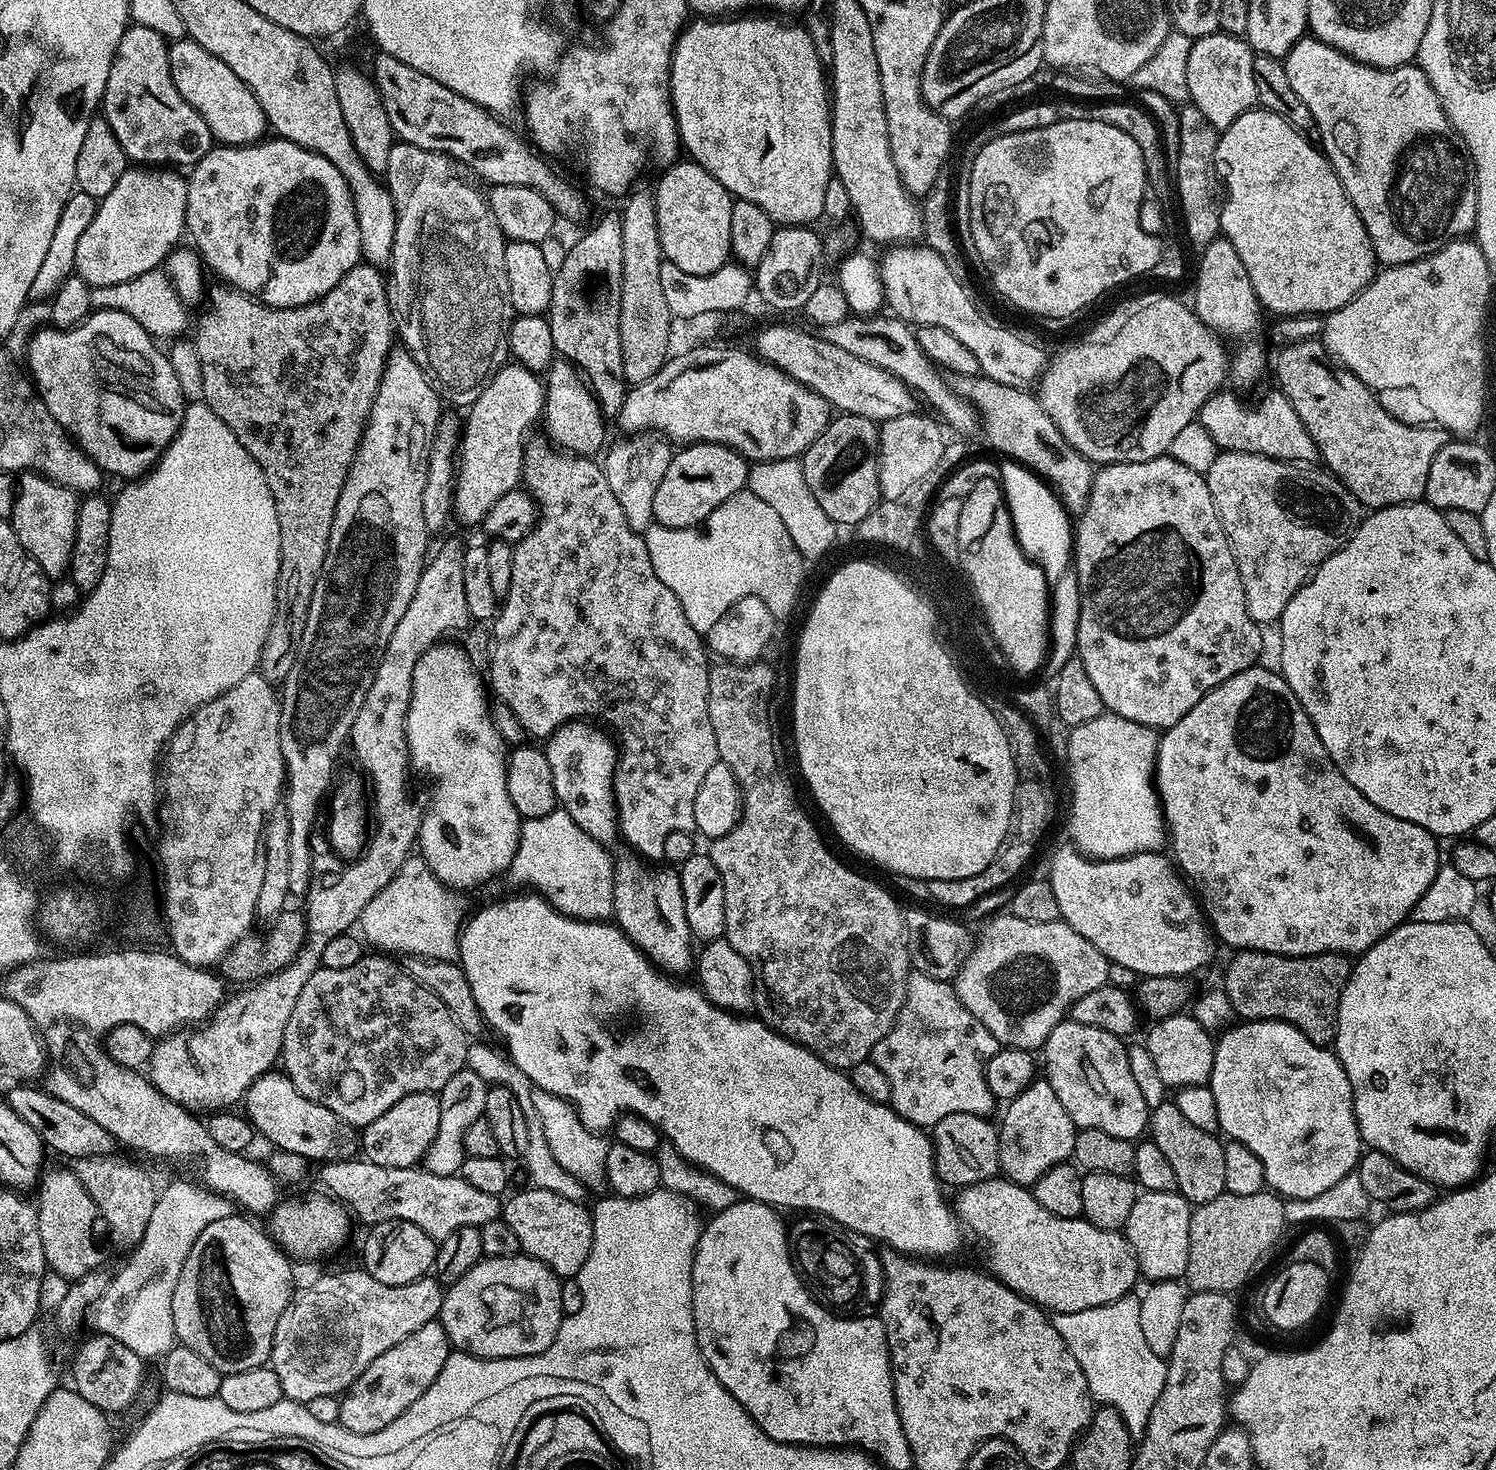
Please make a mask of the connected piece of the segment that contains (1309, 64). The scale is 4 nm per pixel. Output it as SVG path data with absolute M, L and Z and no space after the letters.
M1306 34L1298 42L1294 42L1287 56L1283 57L1286 66L1286 75L1290 87L1296 91L1298 98L1306 102L1306 110L1316 123L1315 131L1320 132L1319 147L1322 149L1332 169L1338 174L1354 210L1358 210L1358 218L1362 218L1362 226L1366 226L1366 234L1372 243L1372 249L1377 261L1381 265L1405 264L1414 262L1423 256L1434 254L1439 248L1450 240L1464 238L1476 227L1476 177L1470 163L1468 148L1464 139L1452 129L1452 124L1442 110L1442 102L1438 102L1438 94L1434 94L1434 86L1430 86L1430 78L1415 63L1403 64L1401 68L1375 68L1357 60L1351 60L1334 46L1322 42L1316 36Z

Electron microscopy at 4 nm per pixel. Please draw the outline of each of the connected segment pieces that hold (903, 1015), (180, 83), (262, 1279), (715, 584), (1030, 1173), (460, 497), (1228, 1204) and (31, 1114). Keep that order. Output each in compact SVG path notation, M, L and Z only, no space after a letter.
M913 971L902 1010L870 1058L890 1081L891 1108L919 1128L931 1130L946 1114L993 1115L998 1101L986 1086L986 1066L1001 1047L998 1038L966 1010L949 981Z
M191 38L173 40L168 45L168 65L170 78L174 78L174 86L178 86L178 94L198 110L202 122L210 130L213 141L224 146L254 144L265 139L269 131L268 120L264 116L262 106L258 106L258 98L222 58L214 58L210 50L202 50L198 42Z
M233 1214L210 1222L198 1234L194 1246L190 1246L190 1254L174 1286L172 1313L177 1341L202 1354L221 1374L262 1368L269 1363L274 1326L278 1326L278 1318L282 1318L282 1310L286 1310L294 1291L293 1261L261 1225L260 1229L247 1219L251 1220L247 1215Z
M745 490L726 498L726 502L715 508L697 527L671 528L654 522L642 535L646 550L650 550L650 562L654 562L654 574L674 590L674 598L682 602L682 610L686 610L686 618L696 632L707 634L714 622L744 596L763 597L780 618L790 615L796 604L806 561L794 542L790 542L790 534L786 534L782 518L778 518L776 511L752 492Z
M1046 1078L1033 1079L1013 1100L1007 1101L1000 1129L1000 1170L1014 1184L1031 1186L1054 1166L1065 1163L1074 1150L1076 1123L1066 1114L1066 1106L1058 1102L1054 1086Z
M509 362L493 374L484 385L482 394L467 409L468 420L463 421L462 435L458 440L458 467L455 469L456 491L452 493L452 511L455 519L466 524L479 525L484 515L510 490L521 483L524 475L524 446L530 439L528 428L532 428L544 415L544 393L546 384L532 369L522 364Z
M1265 1190L1258 1194L1230 1194L1223 1192L1218 1198L1214 1198L1214 1202L1206 1202L1205 1204L1197 1204L1192 1209L1192 1217L1190 1218L1190 1258L1188 1259L1188 1271L1186 1273L1186 1284L1192 1292L1227 1292L1235 1293L1235 1288L1240 1288L1248 1280L1248 1275L1256 1268L1256 1263L1275 1246L1280 1240L1280 1235L1284 1232L1286 1221L1284 1219L1285 1201L1277 1196L1271 1190Z
M20 1082L12 1087L16 1088L7 1089L6 1092L9 1106L14 1114L18 1114L18 1118L22 1118L22 1122L26 1122L40 1135L40 1139L51 1151L53 1148L60 1156L72 1156L73 1161L81 1160L83 1156L106 1156L113 1151L113 1136L102 1130L102 1126L98 1126L94 1118L86 1118L82 1110L70 1106L70 1102L54 1098L54 1094L43 1087L32 1088L36 1086L28 1082Z

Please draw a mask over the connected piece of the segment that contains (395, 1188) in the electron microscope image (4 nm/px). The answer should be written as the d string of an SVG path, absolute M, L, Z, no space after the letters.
M363 1158L330 1160L321 1163L319 1168L319 1187L340 1201L364 1226L381 1224L387 1220L401 1220L418 1226L418 1230L439 1242L462 1226L479 1228L481 1224L497 1219L502 1212L501 1197L477 1190L458 1174L430 1174L423 1166L387 1168Z

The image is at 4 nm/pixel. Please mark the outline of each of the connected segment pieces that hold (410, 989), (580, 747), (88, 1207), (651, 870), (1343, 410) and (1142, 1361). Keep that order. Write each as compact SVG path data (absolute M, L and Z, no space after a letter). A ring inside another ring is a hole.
M365 954L358 962L354 962L354 966L346 966L343 970L330 970L321 966L310 978L310 982L306 982L306 986L302 986L302 994L298 994L298 998L294 1002L294 1014L290 1014L290 1022L286 1022L284 1031L284 1041L280 1051L284 1075L290 1078L290 1082L294 1082L294 1086L301 1094L310 1098L310 1102L318 1102L318 1106L326 1106L326 1110L334 1110L334 1114L338 1114L338 1118L342 1118L357 1130L364 1129L367 1124L374 1122L374 1118L386 1114L386 1110L390 1110L390 1106L394 1106L394 1102L402 1102L402 1098L406 1098L406 1094L418 1094L419 1092L438 1094L446 1086L446 1082L450 1082L450 1078L454 1078L454 1074L458 1074L458 1070L466 1067L468 1062L470 1040L458 1026L458 1022L454 1022L451 1010L434 994L430 994L430 990L426 990L426 986L422 986L409 972L404 971L399 963L395 964L392 960L395 959L384 954Z
M584 722L563 724L554 735L547 737L546 744L548 745L543 751L550 762L550 774L554 778L554 790L559 807L566 814L570 814L570 818L574 818L574 822L578 822L578 826L582 826L582 830L590 834L590 838L594 838L602 845L612 846L612 843L617 843L618 840L616 795L612 789L612 780L616 777L618 750L611 739L608 741L602 733L595 732L586 725L587 723Z
M71 1167L50 1168L41 1175L40 1193L34 1196L38 1238L42 1238L42 1254L46 1254L49 1269L71 1282L101 1267L100 1248L96 1245L98 1213L94 1198L86 1194L86 1186L82 1186Z
M635 854L627 855L617 855L612 869L612 916L616 927L621 928L661 972L680 974L676 972L684 972L687 968L689 971L694 964L694 941L690 922L686 922L686 902L682 902L679 875L667 867L653 866Z
M1319 339L1299 340L1296 344L1284 344L1281 349L1276 356L1279 391L1283 392L1290 406L1298 410L1302 426L1310 430L1310 438L1314 438L1314 446L1318 446L1323 467L1341 480L1365 509L1389 508L1392 504L1419 501L1426 490L1430 462L1434 462L1434 454L1438 454L1438 450L1442 450L1442 446L1448 443L1449 432L1439 426L1425 426L1420 422L1412 423L1391 416L1380 404L1377 393L1365 386L1347 368L1333 363Z
M1129 1294L1114 1302L1106 1302L1106 1306L1090 1306L1090 1310L1074 1310L1062 1312L1054 1320L1058 1334L1066 1342L1070 1354L1078 1358L1078 1366L1082 1366L1082 1374L1086 1374L1088 1393L1097 1405L1107 1406L1118 1410L1122 1422L1126 1422L1128 1432L1134 1438L1143 1437L1150 1412L1162 1394L1162 1386L1168 1377L1168 1365L1165 1357L1154 1354L1142 1335L1142 1310L1140 1296Z

